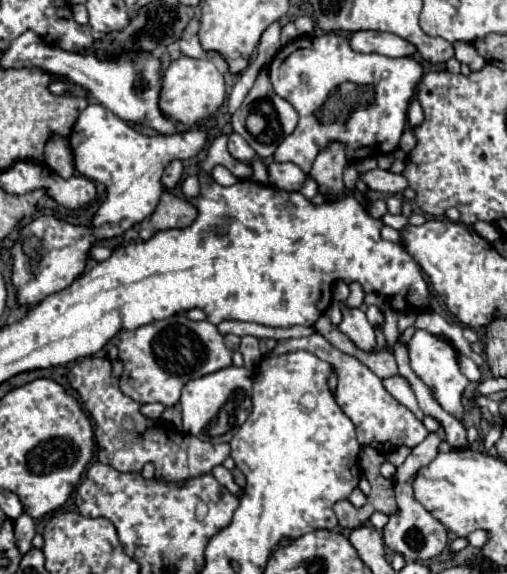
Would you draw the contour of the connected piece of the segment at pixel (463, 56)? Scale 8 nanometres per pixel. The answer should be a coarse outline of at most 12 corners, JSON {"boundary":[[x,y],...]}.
{"boundary":[[455,41],[453,51],[459,63],[471,71],[485,67],[485,59],[477,55],[471,43]]}

